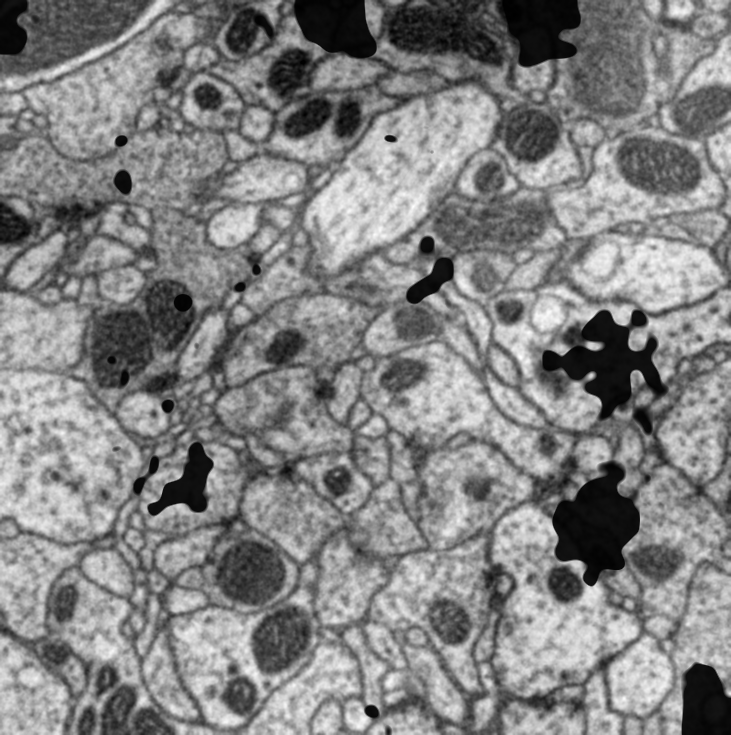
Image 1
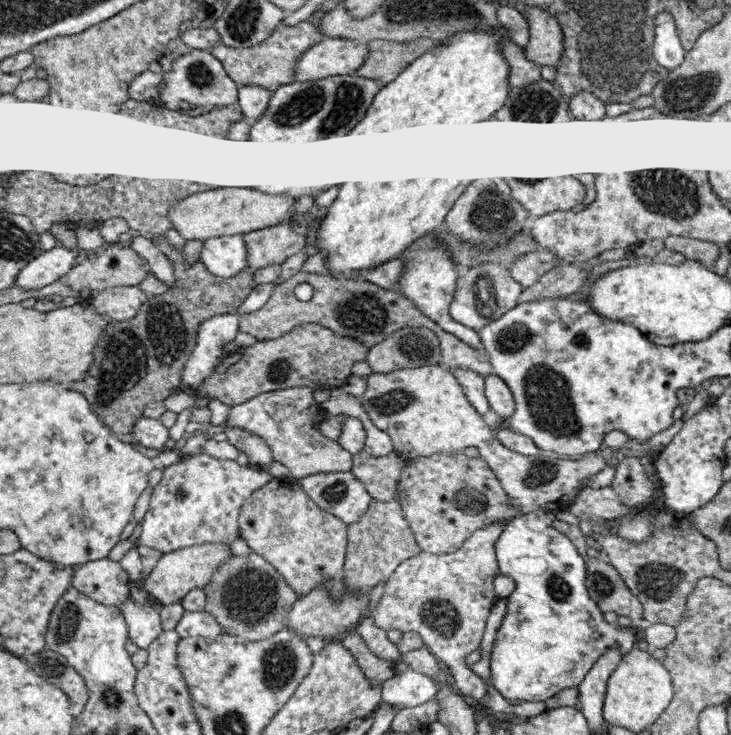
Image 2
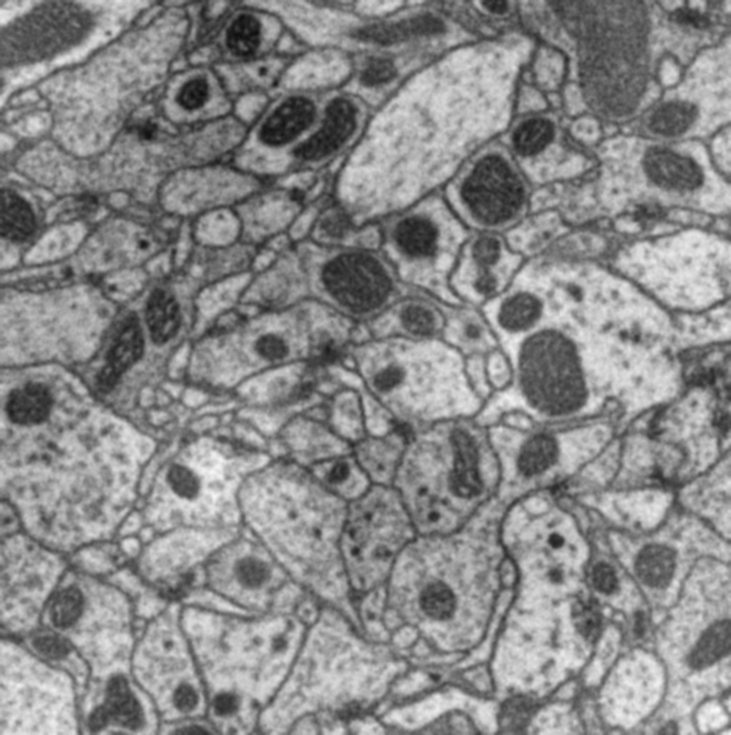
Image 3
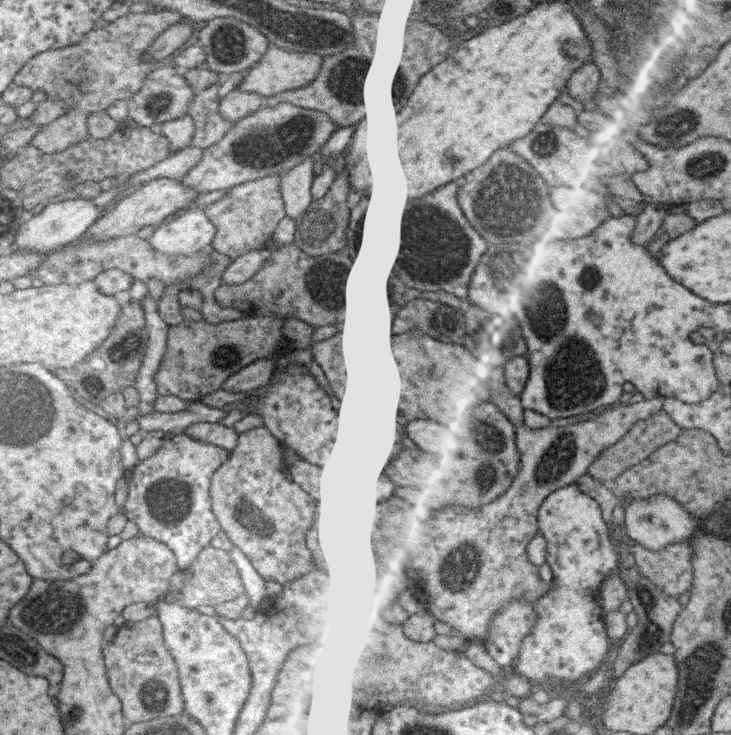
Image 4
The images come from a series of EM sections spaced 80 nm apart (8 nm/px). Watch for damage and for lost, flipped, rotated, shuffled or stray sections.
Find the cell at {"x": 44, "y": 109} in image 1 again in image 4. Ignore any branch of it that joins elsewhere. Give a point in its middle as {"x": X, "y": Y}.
{"x": 104, "y": 67}

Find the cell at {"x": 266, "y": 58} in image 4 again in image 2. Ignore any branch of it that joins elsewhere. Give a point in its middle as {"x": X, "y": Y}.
{"x": 329, "y": 58}

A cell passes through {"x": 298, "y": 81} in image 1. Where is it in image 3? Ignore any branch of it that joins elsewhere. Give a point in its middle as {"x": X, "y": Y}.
{"x": 261, "y": 74}

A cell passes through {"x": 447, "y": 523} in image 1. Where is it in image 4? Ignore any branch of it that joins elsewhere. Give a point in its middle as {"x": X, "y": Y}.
{"x": 476, "y": 462}

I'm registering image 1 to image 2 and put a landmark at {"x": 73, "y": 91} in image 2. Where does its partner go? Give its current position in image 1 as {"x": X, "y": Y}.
{"x": 72, "y": 127}

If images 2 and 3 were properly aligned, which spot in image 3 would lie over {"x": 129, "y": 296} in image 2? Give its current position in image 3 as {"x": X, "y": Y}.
{"x": 129, "y": 276}

